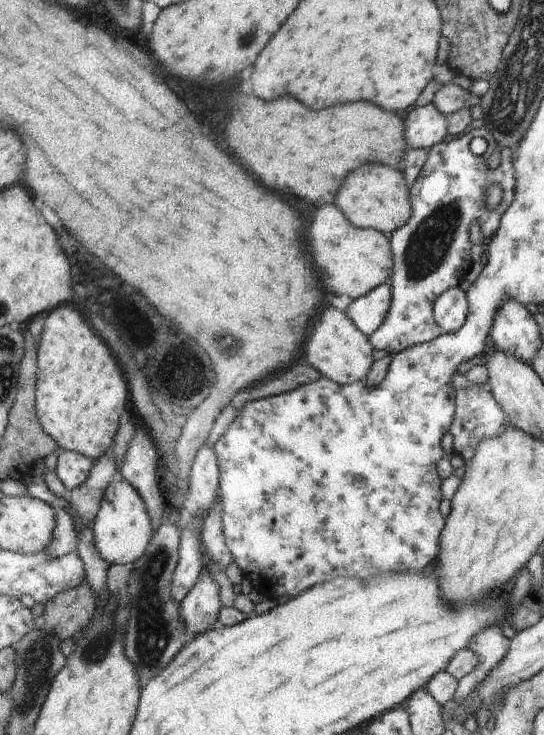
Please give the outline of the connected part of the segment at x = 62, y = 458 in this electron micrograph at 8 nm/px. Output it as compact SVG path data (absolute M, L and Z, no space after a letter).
M64 451L58 456L55 473L61 483L70 491L84 484L94 463L91 458L83 454Z

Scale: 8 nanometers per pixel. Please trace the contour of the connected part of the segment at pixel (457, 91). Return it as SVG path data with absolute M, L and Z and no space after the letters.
M450 82L436 93L432 103L443 115L448 116L462 109L480 106L481 98L468 89Z

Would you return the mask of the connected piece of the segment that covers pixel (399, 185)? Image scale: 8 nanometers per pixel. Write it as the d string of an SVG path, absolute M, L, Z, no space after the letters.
M376 163L363 164L346 176L336 194L335 205L354 226L374 229L385 235L406 224L412 214L409 186L402 170Z

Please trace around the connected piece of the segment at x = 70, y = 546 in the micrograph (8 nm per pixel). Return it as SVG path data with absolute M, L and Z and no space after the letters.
M56 511L56 526L53 530L52 540L46 546L47 553L53 558L58 558L74 553L78 546L79 534L73 527L73 520L68 512Z

